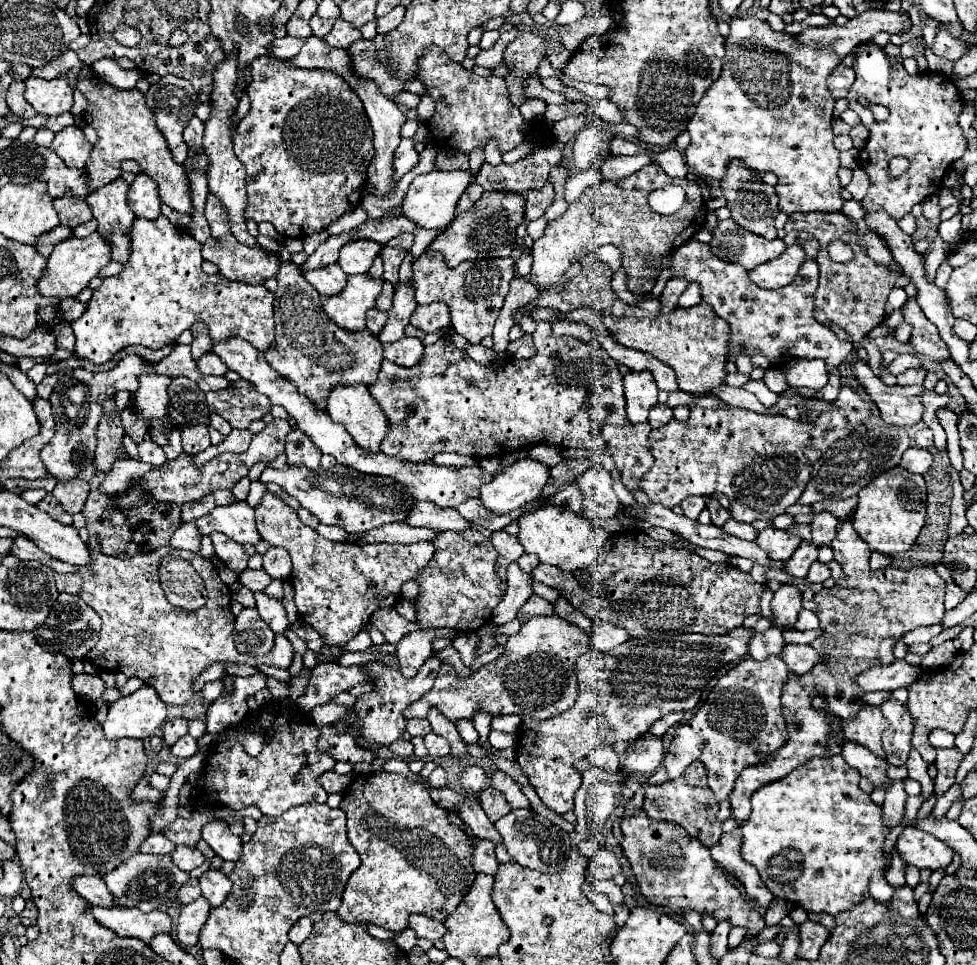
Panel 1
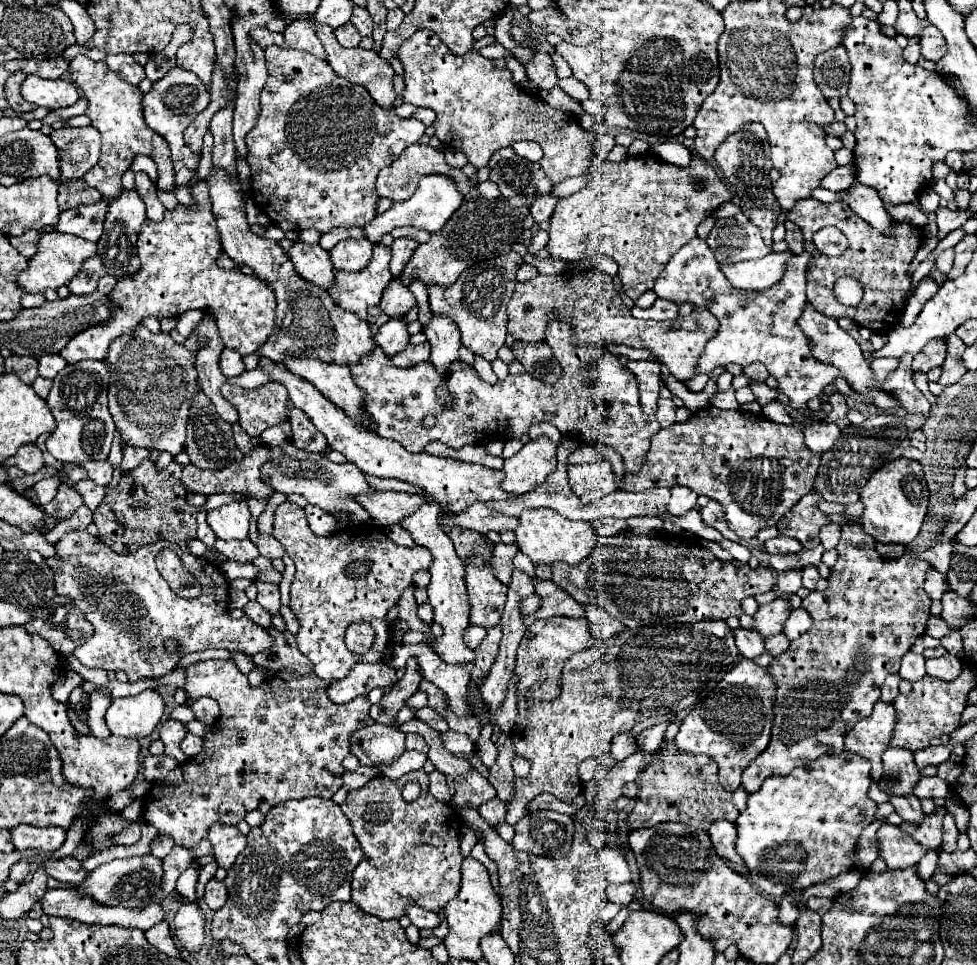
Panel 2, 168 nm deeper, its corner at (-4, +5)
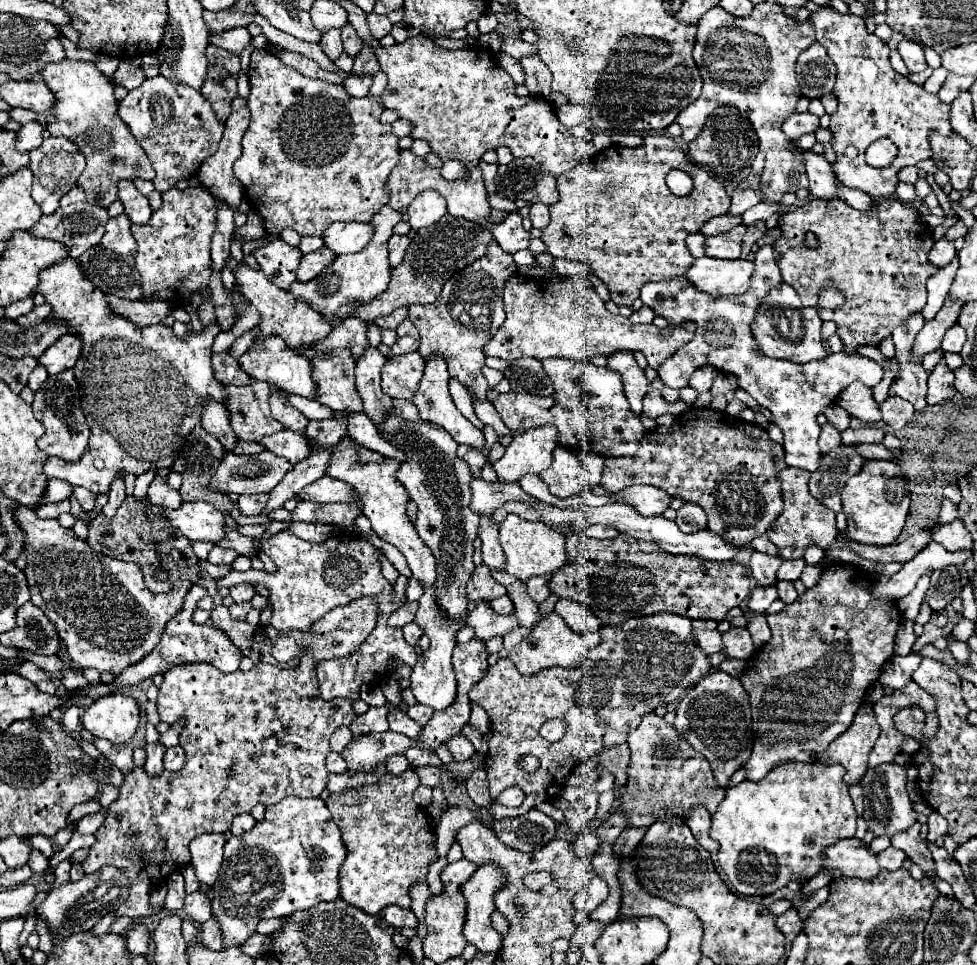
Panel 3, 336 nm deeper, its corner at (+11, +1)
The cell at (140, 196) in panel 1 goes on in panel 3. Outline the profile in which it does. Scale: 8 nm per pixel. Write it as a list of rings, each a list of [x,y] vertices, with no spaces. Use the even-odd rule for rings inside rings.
[[[122,179],[122,181],[118,183],[118,199],[124,203],[124,213],[130,217],[132,223],[136,223],[136,225],[148,223],[148,219],[150,219],[150,215],[152,215],[150,203],[148,203],[148,199],[134,187],[132,181]]]

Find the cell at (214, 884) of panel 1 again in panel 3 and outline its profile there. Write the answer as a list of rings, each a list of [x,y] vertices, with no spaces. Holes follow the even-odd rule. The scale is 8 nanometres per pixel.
[[[194,891],[194,893],[186,895],[184,911],[194,923],[204,923],[204,921],[208,921],[212,917],[212,913],[210,913],[210,899],[202,891]]]

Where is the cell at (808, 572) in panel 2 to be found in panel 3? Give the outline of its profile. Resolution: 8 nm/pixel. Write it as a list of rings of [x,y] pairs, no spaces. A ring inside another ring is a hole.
[[[778,581],[778,597],[780,597],[782,601],[786,601],[786,603],[792,603],[792,601],[798,597],[798,593],[796,593],[796,589],[794,589],[794,583]]]

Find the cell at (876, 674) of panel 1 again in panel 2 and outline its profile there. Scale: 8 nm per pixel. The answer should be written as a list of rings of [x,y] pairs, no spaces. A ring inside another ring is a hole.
[[[907,651],[907,655],[903,655],[903,659],[901,659],[899,675],[901,675],[901,679],[907,679],[911,683],[925,677],[925,657],[917,655],[913,651]]]

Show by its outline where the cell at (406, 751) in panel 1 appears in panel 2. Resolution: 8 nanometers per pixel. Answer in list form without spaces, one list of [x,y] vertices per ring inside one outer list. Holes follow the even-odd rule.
[[[407,735],[407,749],[415,749],[419,753],[427,753],[429,745],[421,735]]]

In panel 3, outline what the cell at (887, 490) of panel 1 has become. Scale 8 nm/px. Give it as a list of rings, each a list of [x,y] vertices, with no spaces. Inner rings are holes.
[[[866,461],[864,467],[846,481],[842,489],[842,511],[848,517],[846,535],[864,545],[892,545],[910,509],[908,479],[902,475],[896,461]]]

